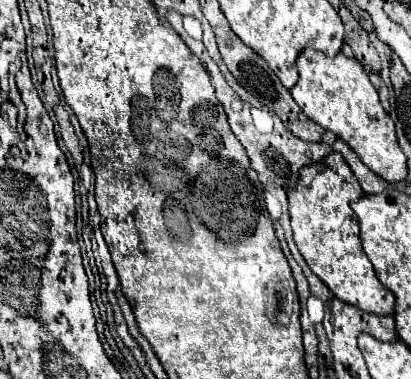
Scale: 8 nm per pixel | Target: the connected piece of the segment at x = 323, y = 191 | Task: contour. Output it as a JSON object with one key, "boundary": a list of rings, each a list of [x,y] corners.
{"boundary":[[[329,153],[323,161],[303,167],[299,185],[291,189],[287,197],[293,239],[311,271],[339,301],[349,303],[365,313],[391,315],[395,295],[377,279],[373,265],[361,247],[359,221],[349,207],[351,201],[363,197],[363,189],[345,159],[339,153]]]}

